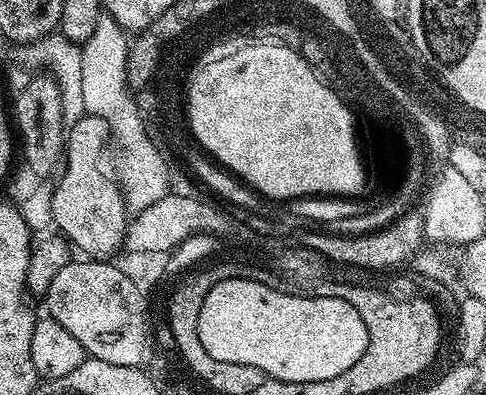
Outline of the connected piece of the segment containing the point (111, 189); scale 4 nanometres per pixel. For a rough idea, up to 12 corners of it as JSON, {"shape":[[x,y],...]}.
{"shape":[[104,119],[64,137],[53,228],[95,261],[123,248],[126,198],[102,170]]}

